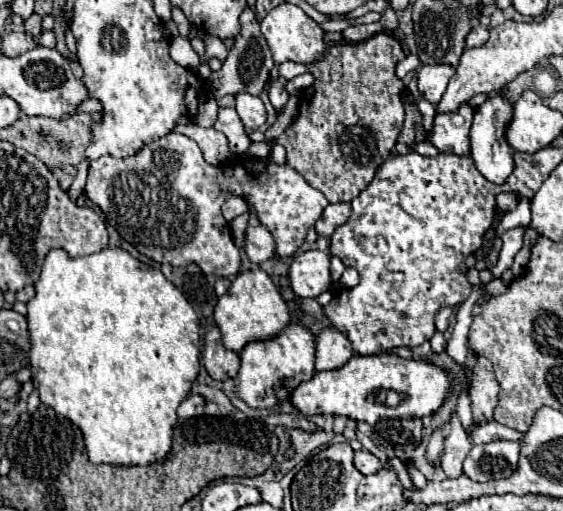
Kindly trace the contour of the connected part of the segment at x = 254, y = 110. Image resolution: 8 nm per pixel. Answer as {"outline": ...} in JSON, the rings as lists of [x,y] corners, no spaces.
{"outline":[[[237,94],[235,96],[235,110],[243,122],[245,128],[249,130],[255,130],[259,128],[265,120],[267,120],[267,114],[265,114],[265,106],[261,102],[259,96],[251,96],[251,94]]]}

